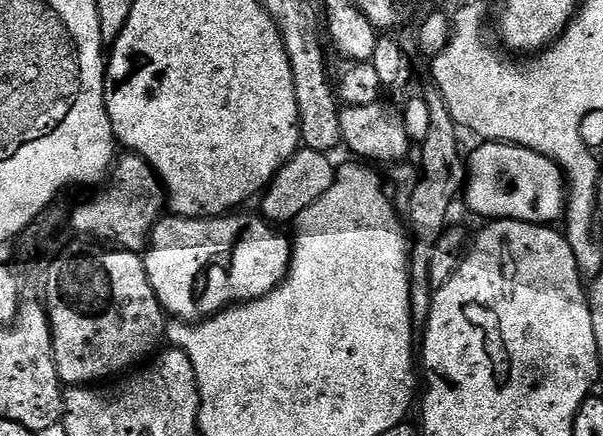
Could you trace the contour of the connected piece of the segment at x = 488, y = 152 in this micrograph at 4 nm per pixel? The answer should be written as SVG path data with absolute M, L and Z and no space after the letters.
M483 141L466 158L467 183L465 198L467 205L483 219L501 221L524 221L530 225L550 226L562 218L567 211L567 179L559 164L545 155L520 145L507 145L504 141Z

